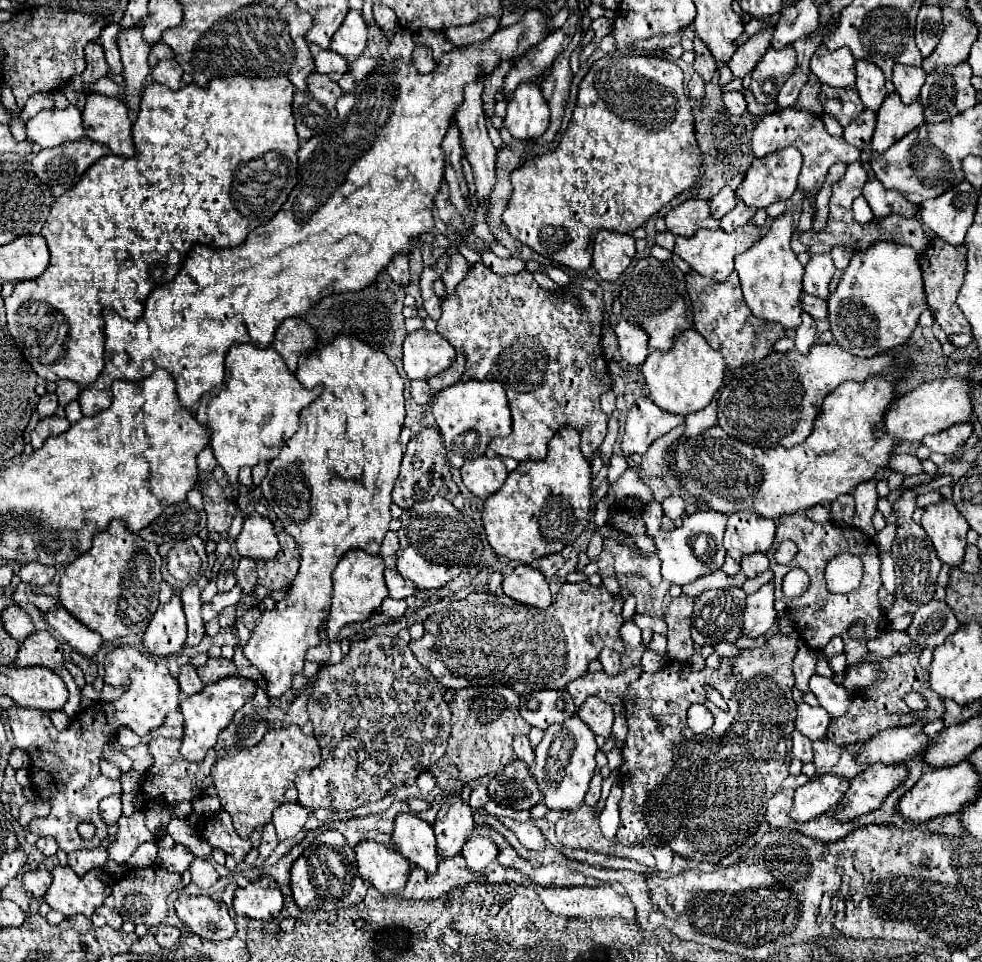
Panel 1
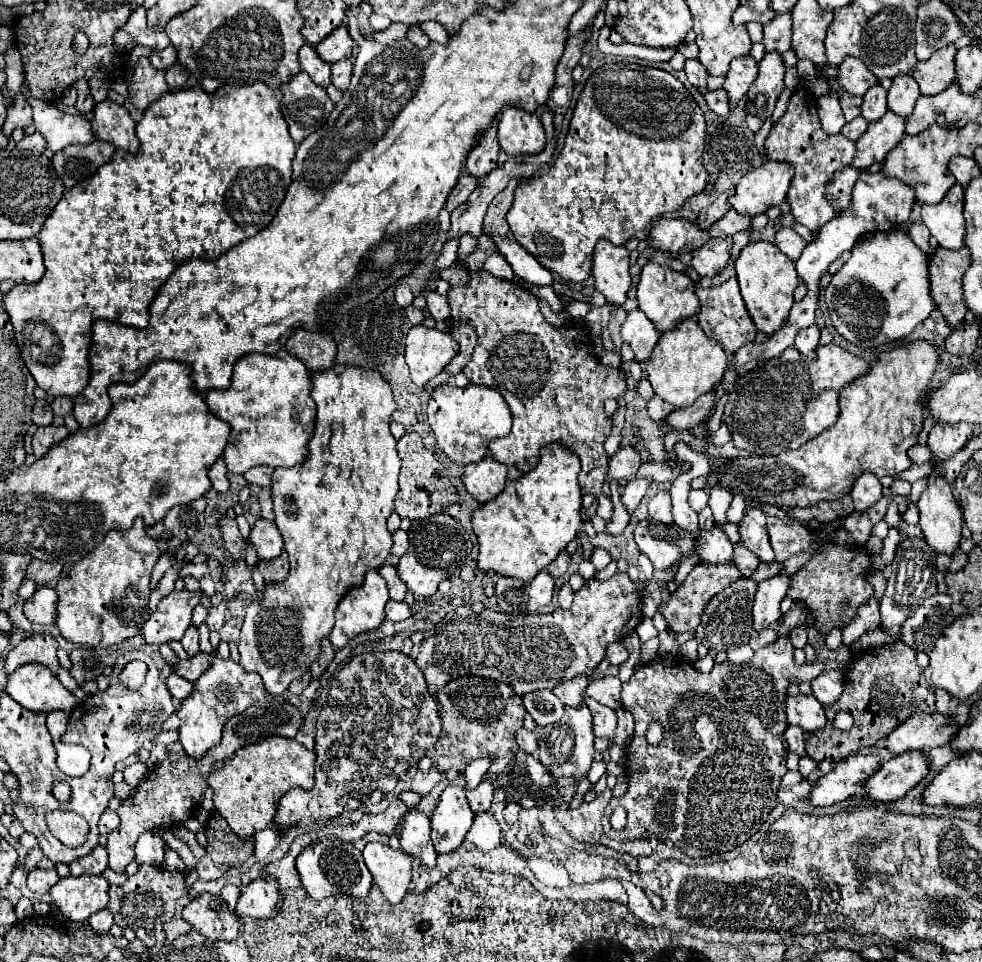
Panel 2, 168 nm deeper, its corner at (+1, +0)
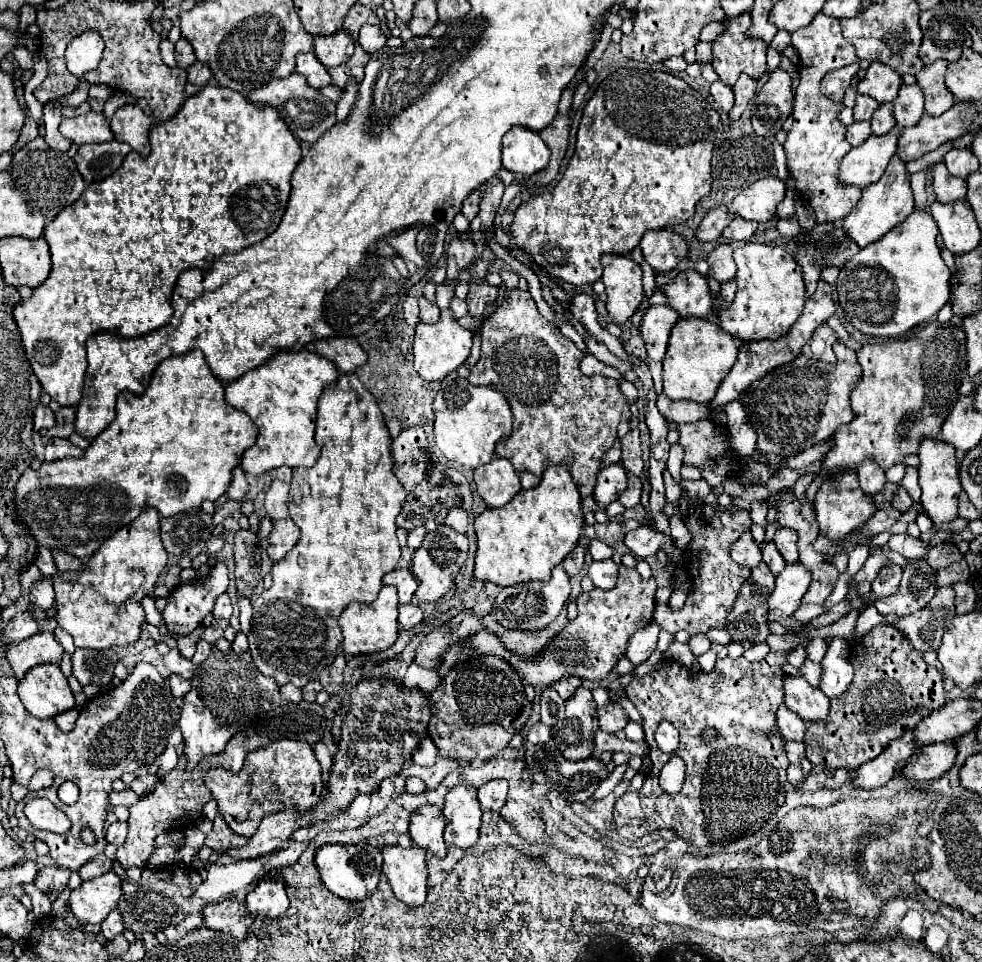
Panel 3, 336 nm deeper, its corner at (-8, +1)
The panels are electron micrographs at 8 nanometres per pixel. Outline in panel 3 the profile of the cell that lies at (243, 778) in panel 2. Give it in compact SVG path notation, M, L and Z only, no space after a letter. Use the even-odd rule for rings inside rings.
M276 740L276 742L270 742L268 746L256 748L254 752L250 752L238 774L230 772L230 770L224 770L224 768L212 768L212 770L206 772L204 782L210 788L214 800L218 802L220 816L240 836L252 836L256 832L258 824L262 822L262 818L272 814L272 812L278 812L278 810L284 810L284 808L290 808L290 806L296 806L300 810L312 808L318 802L320 794L324 792L320 762L316 760L312 746L306 744L304 740Z

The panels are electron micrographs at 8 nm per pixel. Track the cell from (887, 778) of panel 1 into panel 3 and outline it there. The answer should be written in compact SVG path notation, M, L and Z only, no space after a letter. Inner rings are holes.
M942 742L942 744L928 744L920 746L916 756L912 756L906 766L902 768L900 776L906 780L916 780L916 782L928 782L936 780L938 776L944 776L956 758L956 746L954 742ZM916 758L916 766L914 766Z

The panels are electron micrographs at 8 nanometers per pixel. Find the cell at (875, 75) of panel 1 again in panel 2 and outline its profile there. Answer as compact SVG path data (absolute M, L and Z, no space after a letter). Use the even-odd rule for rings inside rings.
M875 85L863 97L861 115L871 123L871 121L881 119L885 113L887 113L887 91L881 85Z

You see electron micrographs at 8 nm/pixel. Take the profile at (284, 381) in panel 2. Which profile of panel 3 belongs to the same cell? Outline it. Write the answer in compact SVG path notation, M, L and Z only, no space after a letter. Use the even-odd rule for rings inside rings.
M278 352L266 364L246 372L238 380L226 386L226 402L236 410L246 412L258 426L256 444L242 456L242 470L252 476L260 476L280 466L314 466L320 456L320 446L314 442L316 410L324 386L338 378L336 366L318 354Z

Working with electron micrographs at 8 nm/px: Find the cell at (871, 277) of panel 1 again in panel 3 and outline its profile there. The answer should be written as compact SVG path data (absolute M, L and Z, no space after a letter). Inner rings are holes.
M914 210L902 224L898 224L886 236L882 236L882 240L868 244L854 258L846 262L836 282L838 302L856 330L880 338L902 336L914 326L932 320L938 314L938 310L950 300L950 268L940 258L936 236L938 236L938 226L934 218L926 210L920 212Z

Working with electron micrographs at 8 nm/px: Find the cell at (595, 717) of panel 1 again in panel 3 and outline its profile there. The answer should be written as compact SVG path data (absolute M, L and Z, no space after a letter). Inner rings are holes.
M614 694L610 696L612 704L610 706L602 706L598 708L598 722L600 722L600 728L608 734L616 734L618 730L622 730L628 722L628 714L624 712L624 708L616 702Z

